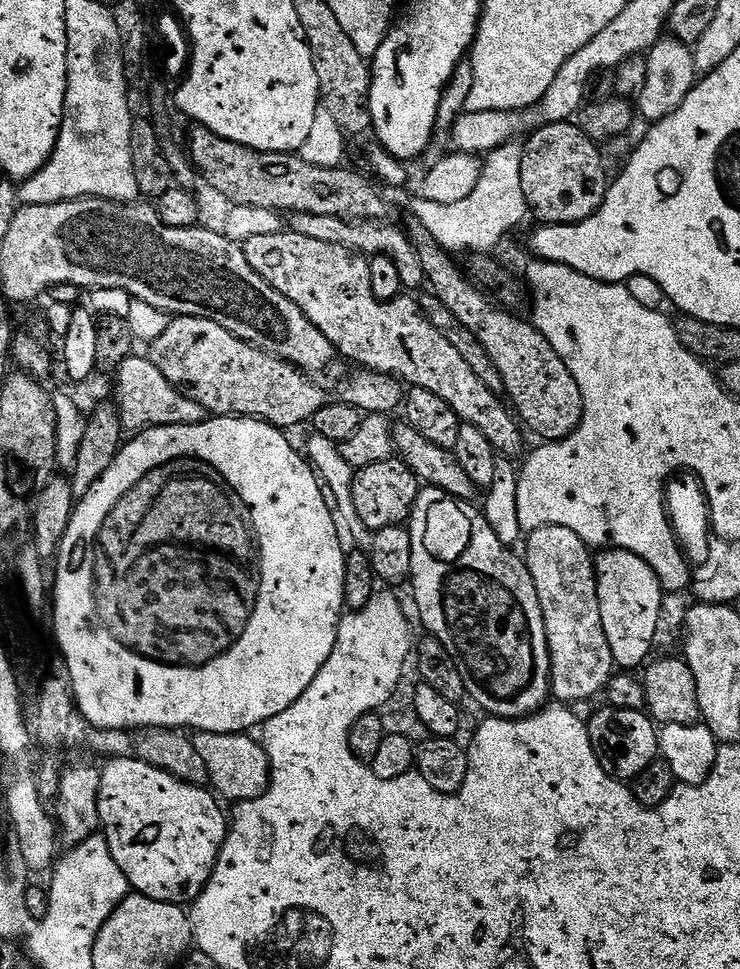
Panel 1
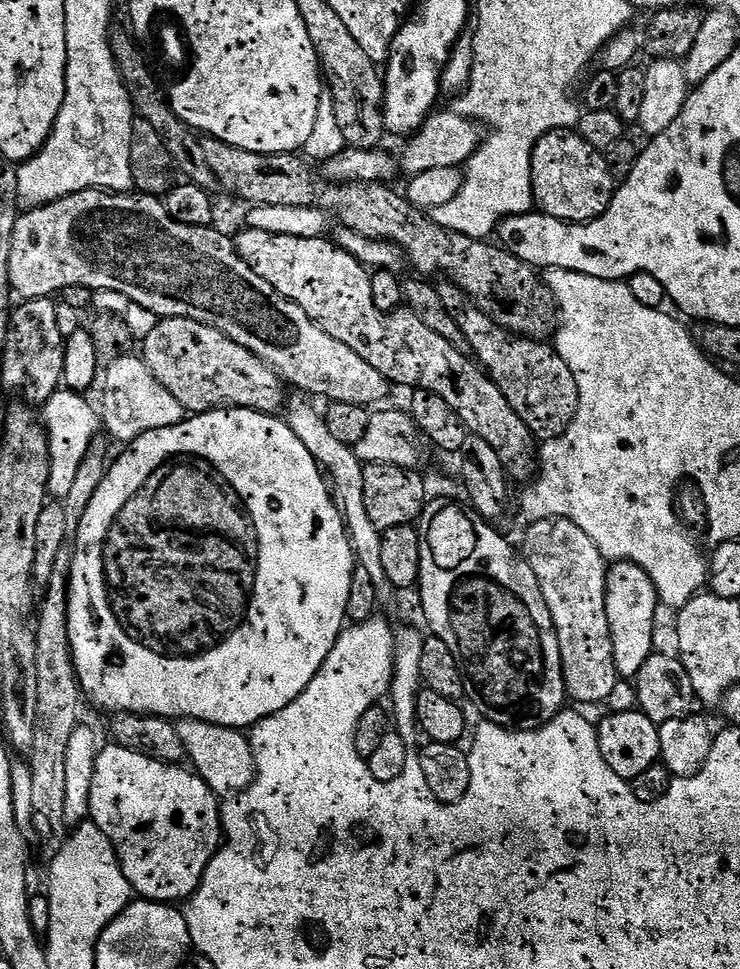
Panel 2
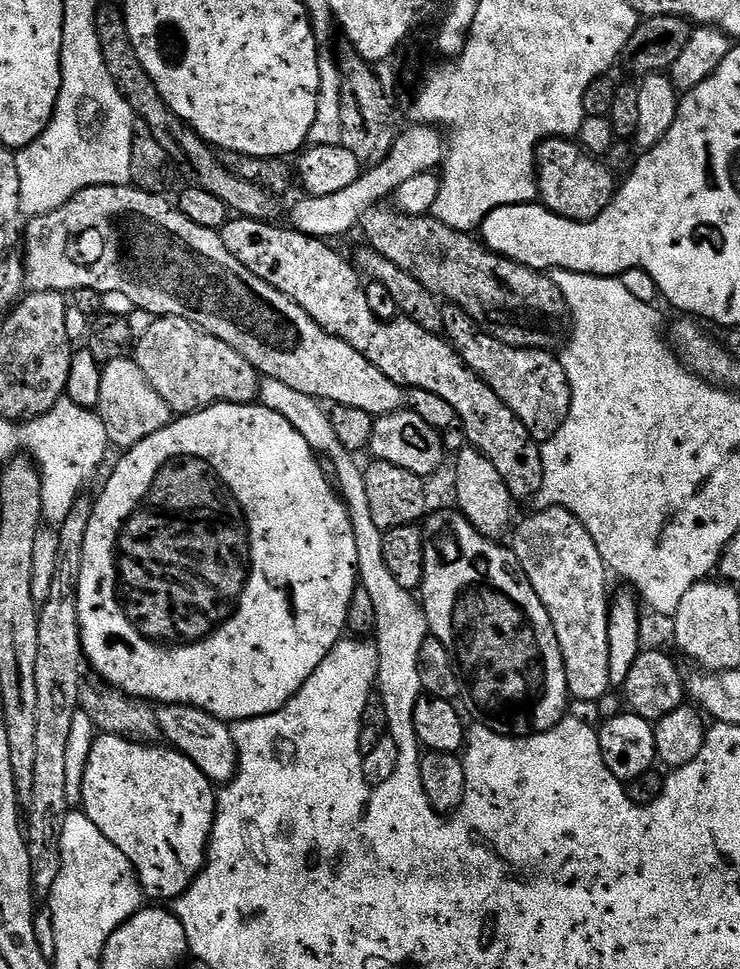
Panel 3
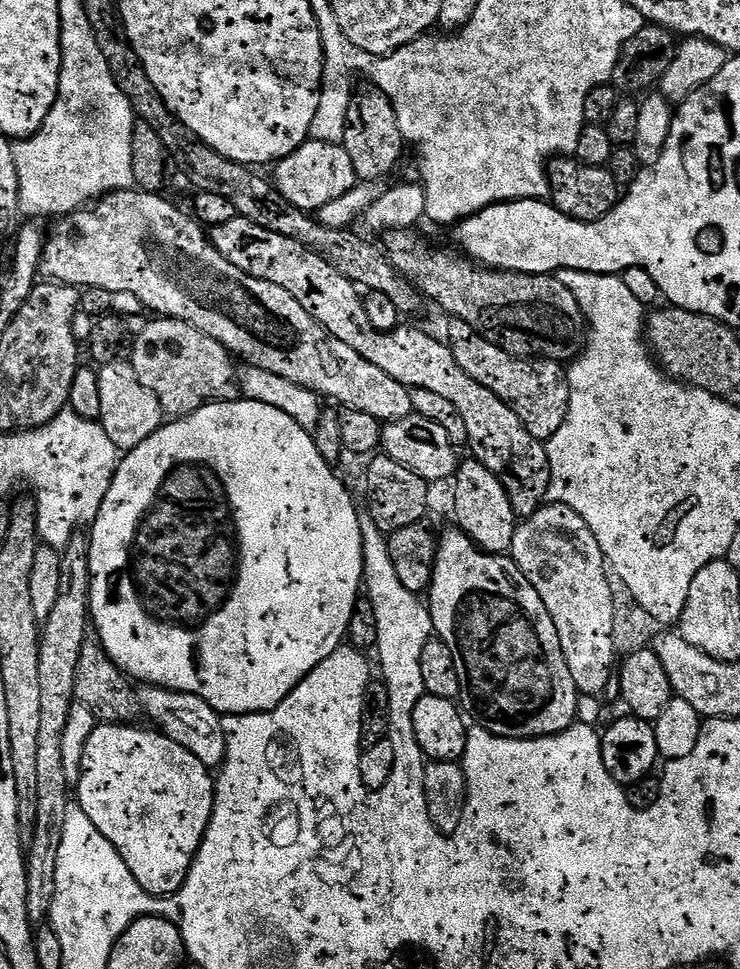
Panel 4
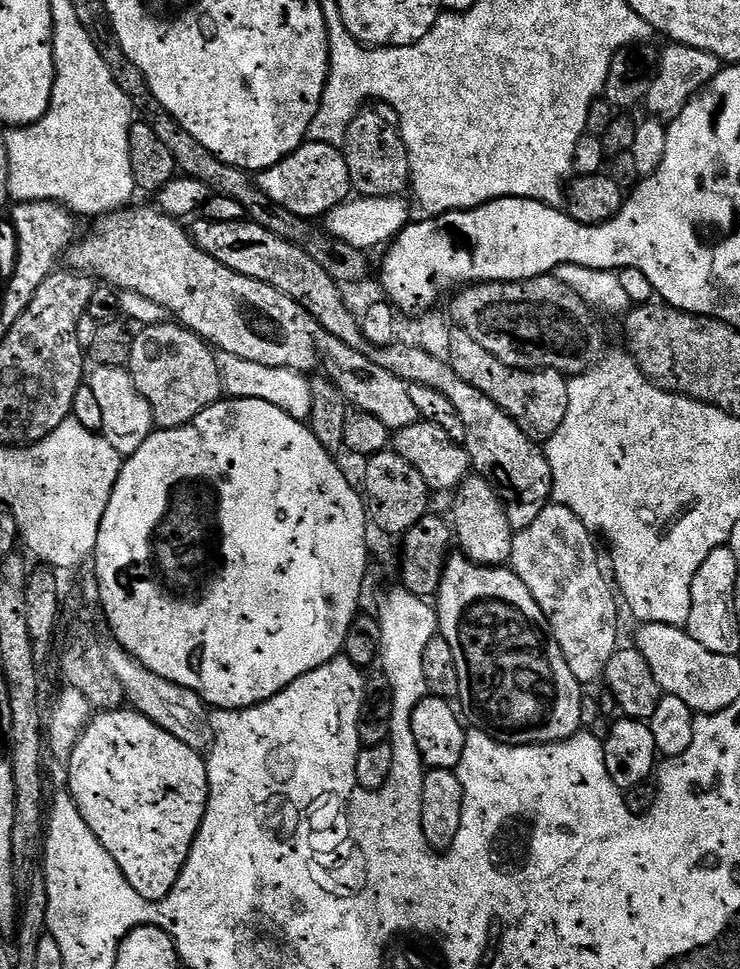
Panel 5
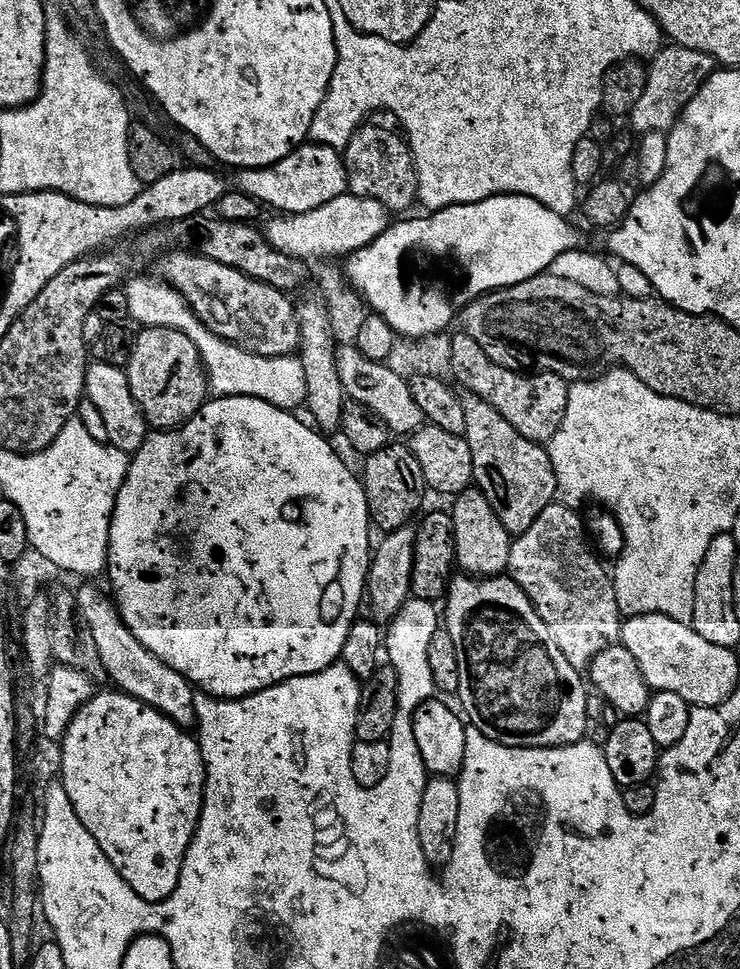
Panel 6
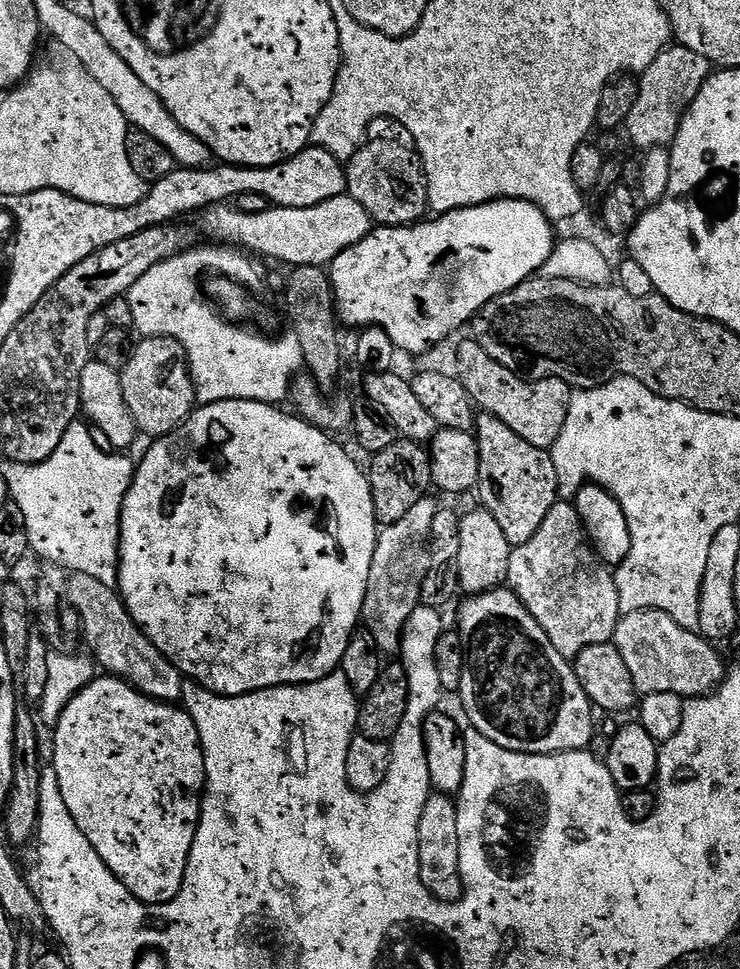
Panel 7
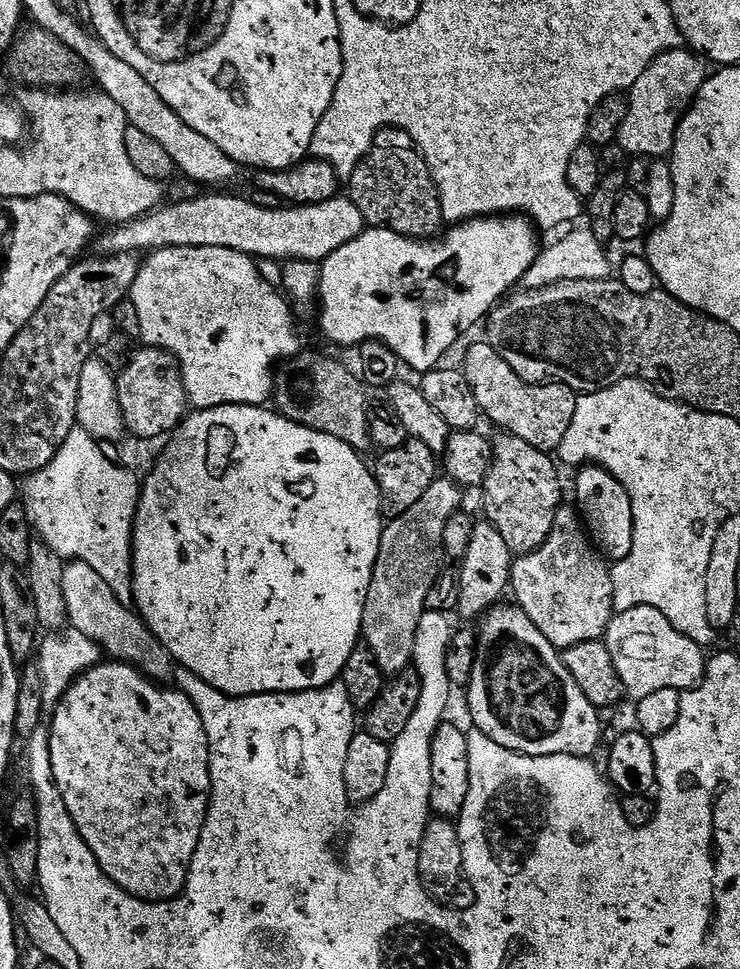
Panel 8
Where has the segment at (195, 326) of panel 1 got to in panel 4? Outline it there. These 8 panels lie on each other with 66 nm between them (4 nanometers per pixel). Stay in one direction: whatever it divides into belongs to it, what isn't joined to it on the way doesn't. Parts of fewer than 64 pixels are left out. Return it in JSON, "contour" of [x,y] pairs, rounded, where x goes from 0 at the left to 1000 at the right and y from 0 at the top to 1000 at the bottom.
{"contour":[[[201,329],[197,341],[178,352],[176,375],[186,394],[214,411],[227,431],[255,429],[276,417],[322,409],[322,380],[314,377],[315,368],[293,351],[245,330]]]}

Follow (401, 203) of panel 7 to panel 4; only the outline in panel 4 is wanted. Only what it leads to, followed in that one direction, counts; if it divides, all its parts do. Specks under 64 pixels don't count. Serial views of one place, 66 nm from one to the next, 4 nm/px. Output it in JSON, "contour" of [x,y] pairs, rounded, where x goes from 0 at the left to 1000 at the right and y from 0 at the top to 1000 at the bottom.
{"contour":[[[501,85],[489,87],[476,96],[464,151],[468,159],[473,159],[473,167],[478,167],[482,187],[519,186],[539,171],[549,146],[532,109],[522,101],[522,97],[516,97],[516,93]]]}

